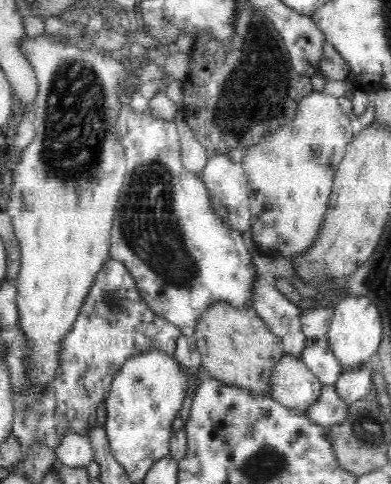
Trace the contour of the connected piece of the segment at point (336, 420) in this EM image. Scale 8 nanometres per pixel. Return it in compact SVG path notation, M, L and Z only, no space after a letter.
M324 385L319 400L305 412L307 419L323 427L343 423L348 418L349 403L337 393L335 385Z

